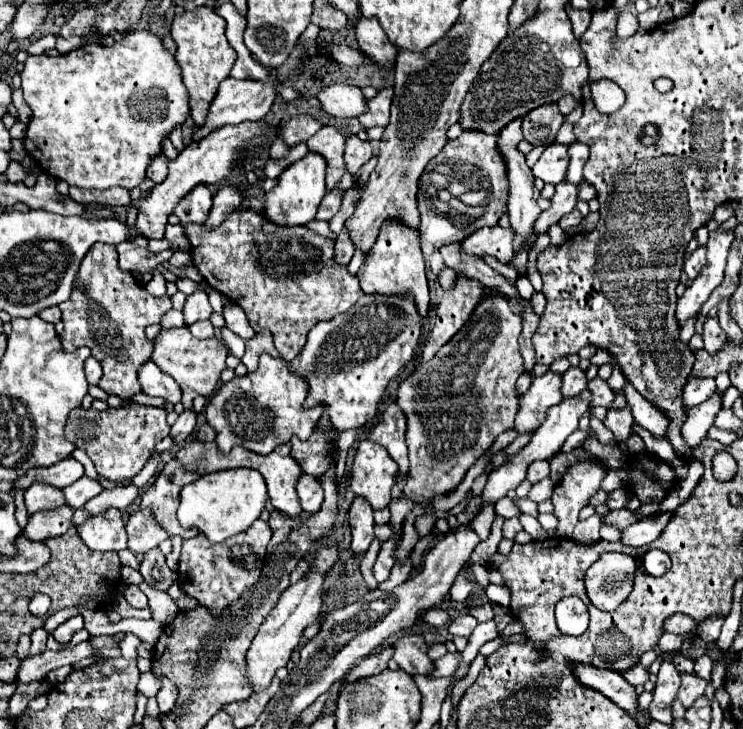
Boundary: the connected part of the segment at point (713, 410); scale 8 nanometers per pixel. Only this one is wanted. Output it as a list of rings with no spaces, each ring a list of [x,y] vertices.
[[[713,394],[703,404],[689,408],[687,420],[681,426],[681,438],[685,440],[685,444],[689,444],[689,448],[699,446],[707,438],[707,432],[713,426],[713,418],[719,410],[721,410],[721,394]]]

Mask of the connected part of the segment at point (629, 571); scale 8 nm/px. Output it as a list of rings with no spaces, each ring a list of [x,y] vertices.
[[[605,552],[585,574],[585,590],[599,610],[615,610],[633,590],[635,560],[627,554]]]

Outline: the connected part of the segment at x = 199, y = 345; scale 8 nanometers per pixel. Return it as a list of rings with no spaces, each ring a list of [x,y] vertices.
[[[187,326],[177,328],[177,330],[161,330],[157,338],[153,340],[153,356],[151,360],[165,372],[169,374],[183,392],[181,404],[185,408],[193,408],[193,400],[197,396],[211,396],[215,388],[219,386],[219,376],[227,368],[225,358],[227,358],[227,348],[219,338],[213,338],[213,344],[193,338]]]

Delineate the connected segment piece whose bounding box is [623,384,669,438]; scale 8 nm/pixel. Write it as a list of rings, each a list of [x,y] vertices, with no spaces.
[[[625,384],[623,390],[625,390],[627,404],[631,406],[635,422],[641,424],[641,428],[645,428],[647,432],[653,432],[653,436],[667,438],[669,416],[665,416],[661,408],[653,408],[653,404],[649,404],[649,400],[645,400],[631,384]]]

